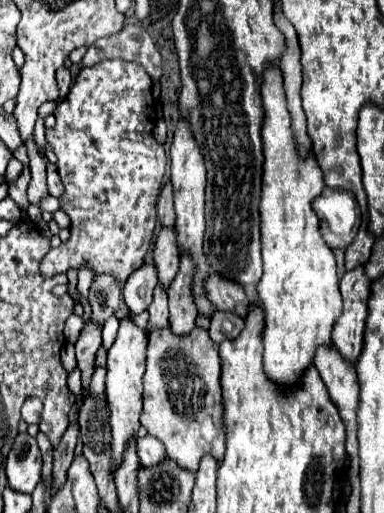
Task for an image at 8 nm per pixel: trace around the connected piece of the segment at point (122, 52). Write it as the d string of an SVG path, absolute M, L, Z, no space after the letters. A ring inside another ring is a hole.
M127 25L113 37L105 37L101 41L95 41L81 65L95 65L103 59L127 59L135 61L145 67L147 75L153 79L153 83L159 83L161 79L161 55L151 39L151 35L141 25Z

